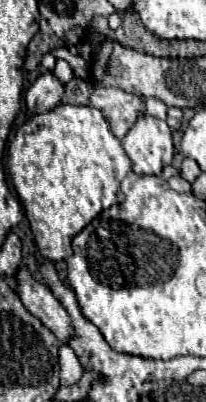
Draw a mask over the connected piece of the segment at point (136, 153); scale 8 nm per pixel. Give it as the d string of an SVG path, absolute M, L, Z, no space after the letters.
M142 115L122 139L122 147L138 175L160 175L164 165L172 163L174 145L166 121Z

